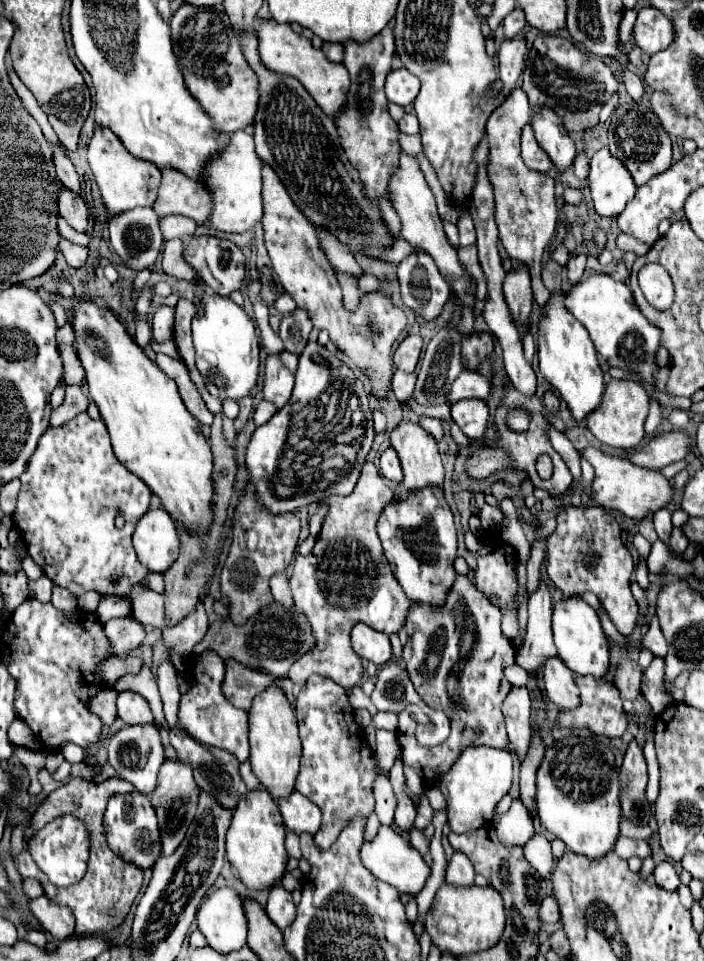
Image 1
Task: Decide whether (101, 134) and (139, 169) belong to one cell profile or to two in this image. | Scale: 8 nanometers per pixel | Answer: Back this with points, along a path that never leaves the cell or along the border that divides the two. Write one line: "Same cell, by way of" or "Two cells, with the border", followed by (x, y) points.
Same cell, by way of (112, 158)

